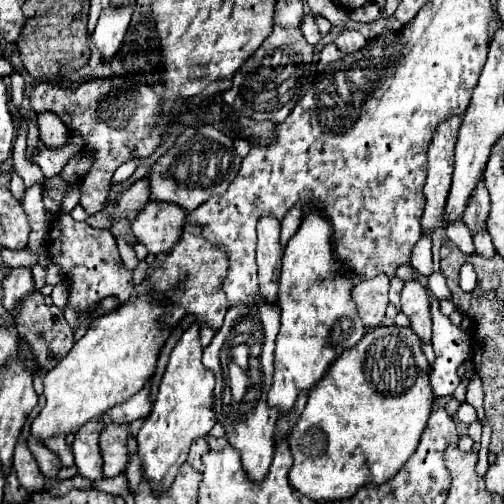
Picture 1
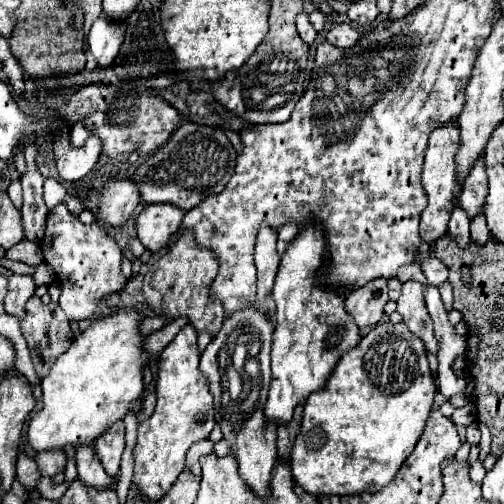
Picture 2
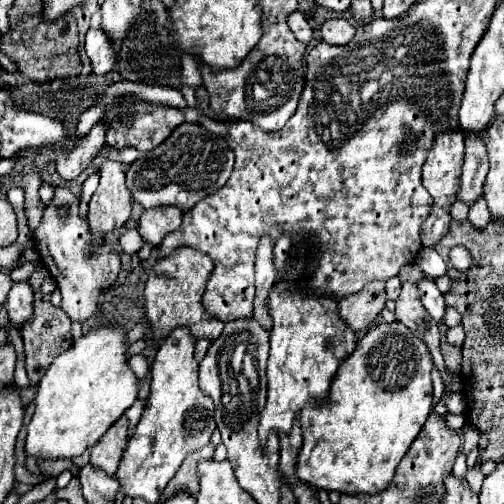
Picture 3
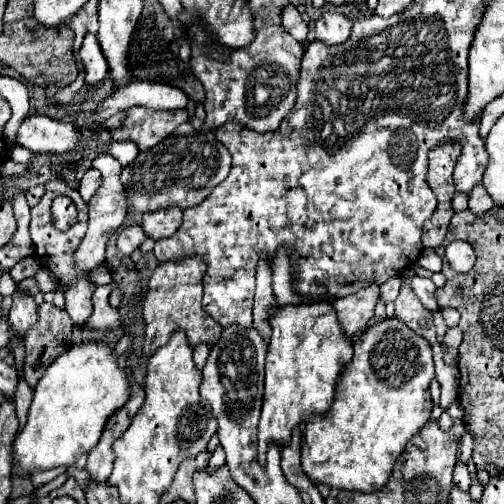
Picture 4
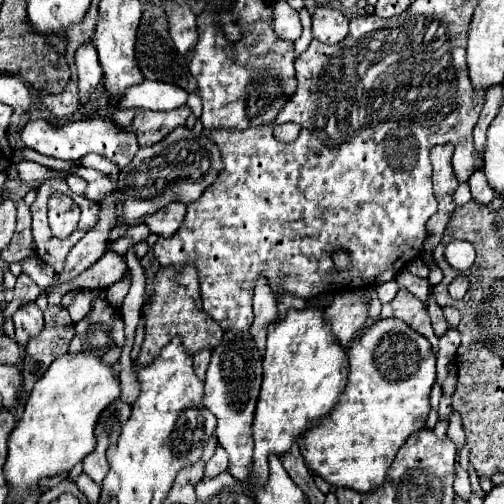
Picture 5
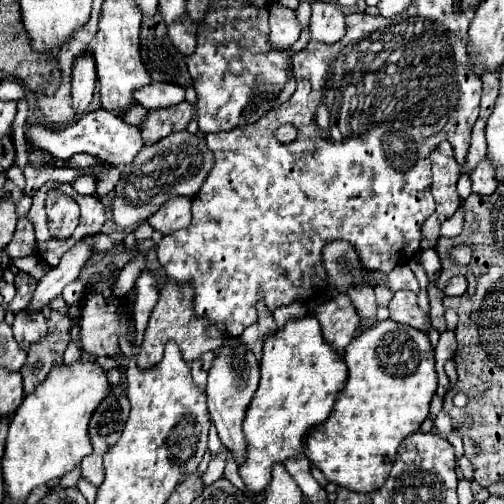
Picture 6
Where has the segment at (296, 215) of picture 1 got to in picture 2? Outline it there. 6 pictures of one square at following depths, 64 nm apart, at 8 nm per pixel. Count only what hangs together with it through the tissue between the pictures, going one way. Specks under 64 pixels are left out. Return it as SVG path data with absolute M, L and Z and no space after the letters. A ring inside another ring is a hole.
M288 222L280 228L280 232L278 232L278 256L282 256L286 252L288 244L296 238L296 234L298 234L298 226L294 222Z

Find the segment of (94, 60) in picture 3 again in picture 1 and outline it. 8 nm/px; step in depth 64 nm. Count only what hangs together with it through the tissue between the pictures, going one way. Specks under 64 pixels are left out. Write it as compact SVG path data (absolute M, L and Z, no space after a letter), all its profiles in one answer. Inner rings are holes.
M132 6L102 10L96 28L90 34L90 40L102 54L102 60L110 60L118 52L130 24L130 16L132 16Z

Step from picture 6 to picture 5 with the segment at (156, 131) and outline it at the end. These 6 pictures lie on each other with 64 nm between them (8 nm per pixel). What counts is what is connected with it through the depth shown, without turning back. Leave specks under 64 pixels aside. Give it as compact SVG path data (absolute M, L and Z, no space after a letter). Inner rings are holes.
M186 104L176 110L170 110L170 112L140 110L136 114L134 122L128 126L128 130L138 134L140 146L152 146L152 144L160 142L166 134L170 134L170 130L184 126L190 114L192 114L192 110Z

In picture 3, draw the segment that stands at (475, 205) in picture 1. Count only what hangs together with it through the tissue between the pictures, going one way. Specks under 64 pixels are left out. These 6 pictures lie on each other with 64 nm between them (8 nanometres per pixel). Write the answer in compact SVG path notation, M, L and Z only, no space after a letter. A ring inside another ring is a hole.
M464 132L464 144L465 153L457 199L472 204L482 194L482 184L488 172L488 156L482 135Z

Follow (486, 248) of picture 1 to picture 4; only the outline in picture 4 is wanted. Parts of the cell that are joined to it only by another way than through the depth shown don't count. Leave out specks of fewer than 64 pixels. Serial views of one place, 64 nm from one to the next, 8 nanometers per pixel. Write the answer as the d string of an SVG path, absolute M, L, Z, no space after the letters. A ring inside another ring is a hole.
M476 184L470 192L470 210L478 216L482 216L484 212L488 212L492 208L492 200L488 196L488 192L484 192L484 184Z

